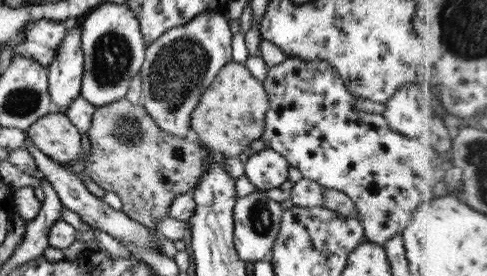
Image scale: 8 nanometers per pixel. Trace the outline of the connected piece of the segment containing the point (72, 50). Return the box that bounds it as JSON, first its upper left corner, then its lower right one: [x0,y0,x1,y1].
[48,17,84,111]

